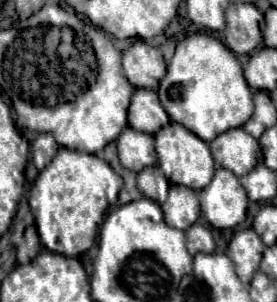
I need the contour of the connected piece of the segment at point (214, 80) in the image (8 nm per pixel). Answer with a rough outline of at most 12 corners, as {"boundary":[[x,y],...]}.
{"boundary":[[216,37],[176,45],[158,95],[206,143],[254,111]]}

